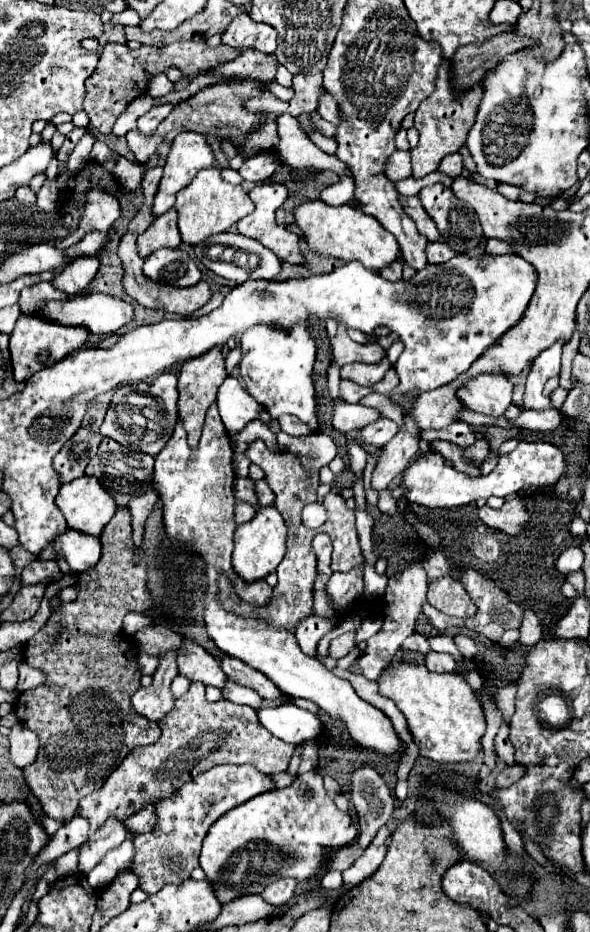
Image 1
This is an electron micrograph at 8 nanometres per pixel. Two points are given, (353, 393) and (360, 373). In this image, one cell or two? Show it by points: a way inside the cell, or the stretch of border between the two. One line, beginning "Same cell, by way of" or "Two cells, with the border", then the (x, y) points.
Two cells, with the border (341, 379), (348, 379), (349, 381), (359, 384), (360, 386), (371, 386)

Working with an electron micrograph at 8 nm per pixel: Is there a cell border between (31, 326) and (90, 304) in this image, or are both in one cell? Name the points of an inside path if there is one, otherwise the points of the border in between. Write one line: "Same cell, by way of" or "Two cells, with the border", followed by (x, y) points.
Two cells, with the border (33, 313), (37, 315), (37, 317), (40, 317), (41, 321), (51, 322), (52, 324), (60, 326), (69, 326), (70, 328), (86, 329), (89, 333)

